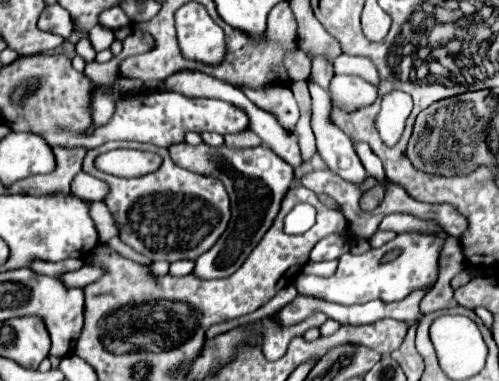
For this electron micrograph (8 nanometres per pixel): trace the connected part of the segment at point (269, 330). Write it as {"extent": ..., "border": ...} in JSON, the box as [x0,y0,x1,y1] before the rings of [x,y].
{"extent":[261,313,328,361],"border":[[[316,313],[312,317],[308,317],[306,321],[302,321],[300,325],[294,327],[280,327],[274,319],[264,318],[261,322],[262,329],[262,353],[268,361],[276,361],[280,357],[284,357],[288,343],[298,337],[304,335],[308,329],[320,327],[328,321],[328,317],[324,313]]]}

